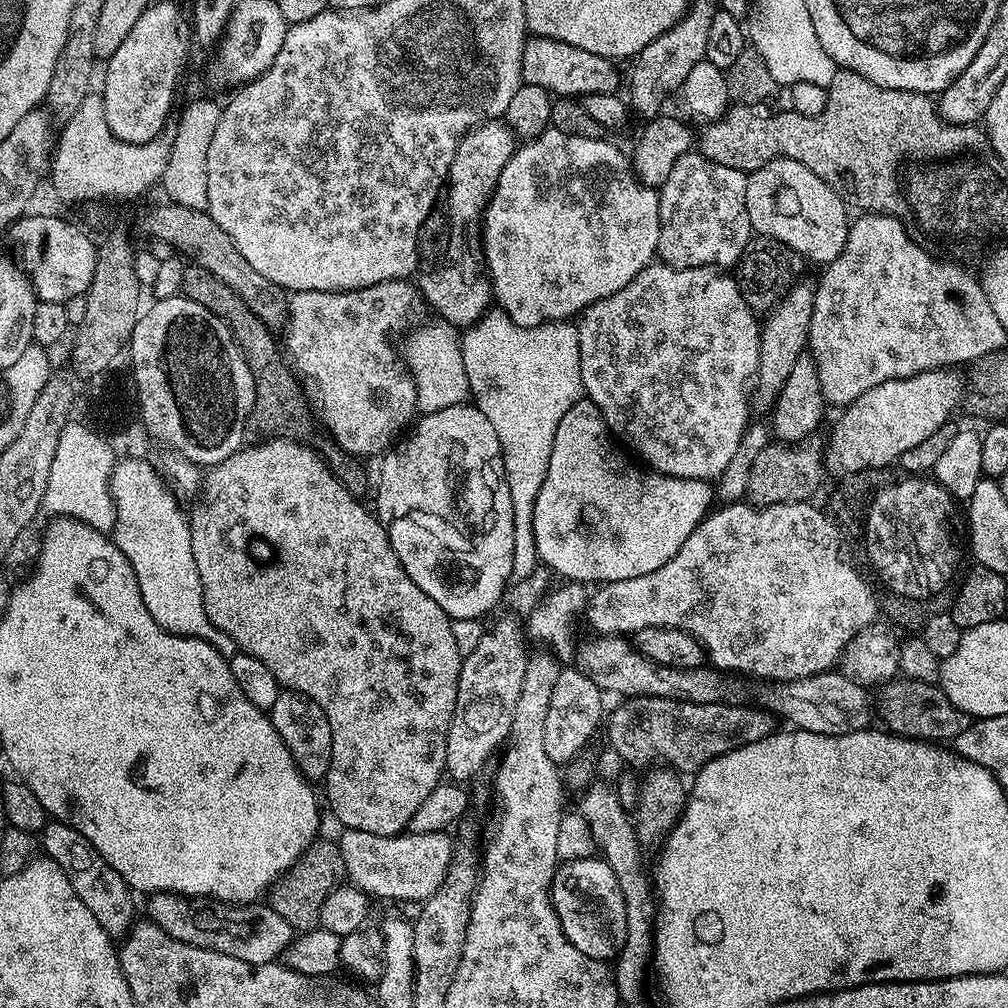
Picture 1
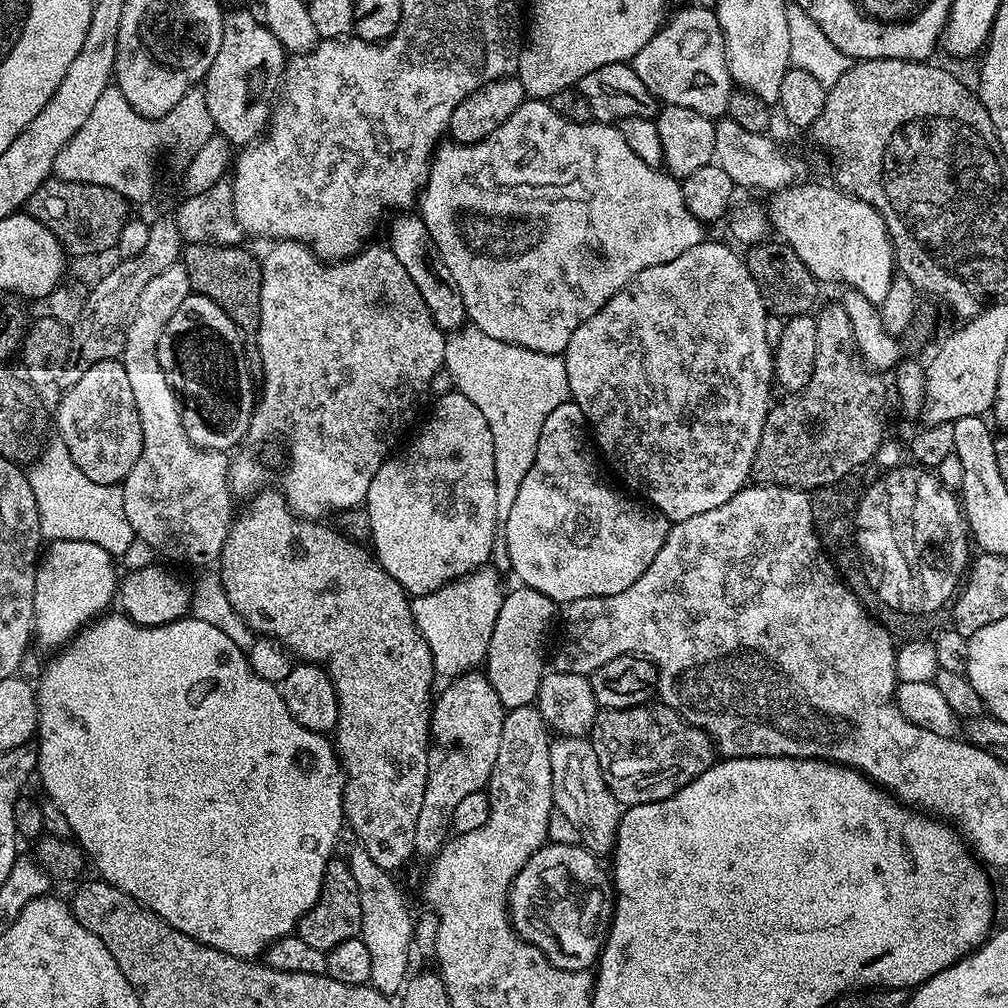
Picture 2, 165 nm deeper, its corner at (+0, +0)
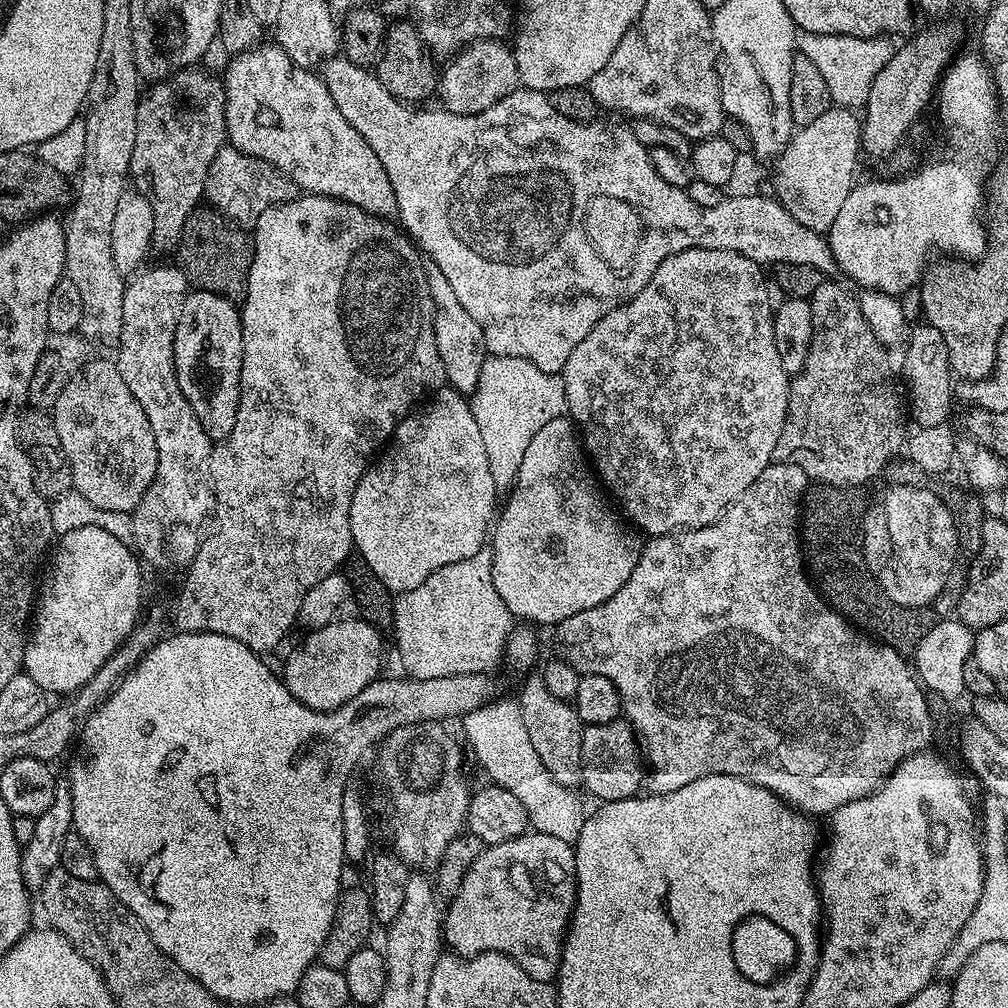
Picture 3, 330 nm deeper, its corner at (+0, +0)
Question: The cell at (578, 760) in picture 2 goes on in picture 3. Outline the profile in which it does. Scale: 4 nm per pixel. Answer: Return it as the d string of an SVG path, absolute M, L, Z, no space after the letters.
M528 674L523 680L518 703L522 710L522 722L526 722L526 731L530 733L530 743L534 745L538 758L542 758L542 766L550 770L553 778L562 782L562 786L575 789L581 783L580 763L585 725L580 723L576 709L569 701L554 698L554 694L550 694L543 675Z

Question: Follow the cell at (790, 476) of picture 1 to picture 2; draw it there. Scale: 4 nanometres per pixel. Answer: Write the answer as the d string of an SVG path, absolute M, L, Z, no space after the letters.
M843 303L828 304L815 313L818 354L814 374L801 392L777 399L768 410L758 454L754 454L751 479L757 484L815 490L828 486L841 473L864 460L880 435L885 377L867 367L856 350L850 314Z

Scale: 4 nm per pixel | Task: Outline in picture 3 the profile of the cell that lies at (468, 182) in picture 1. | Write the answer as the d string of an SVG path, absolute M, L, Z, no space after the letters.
M479 43L461 48L443 65L438 76L438 100L441 100L443 111L462 114L463 116L476 116L482 110L490 110L494 102L506 98L516 91L520 84L520 75L516 59L511 50L480 54Z

